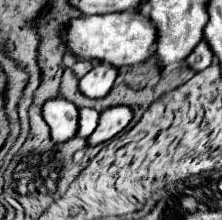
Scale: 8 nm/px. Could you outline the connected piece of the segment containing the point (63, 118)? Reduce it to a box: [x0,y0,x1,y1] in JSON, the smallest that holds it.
[43,96,77,142]

